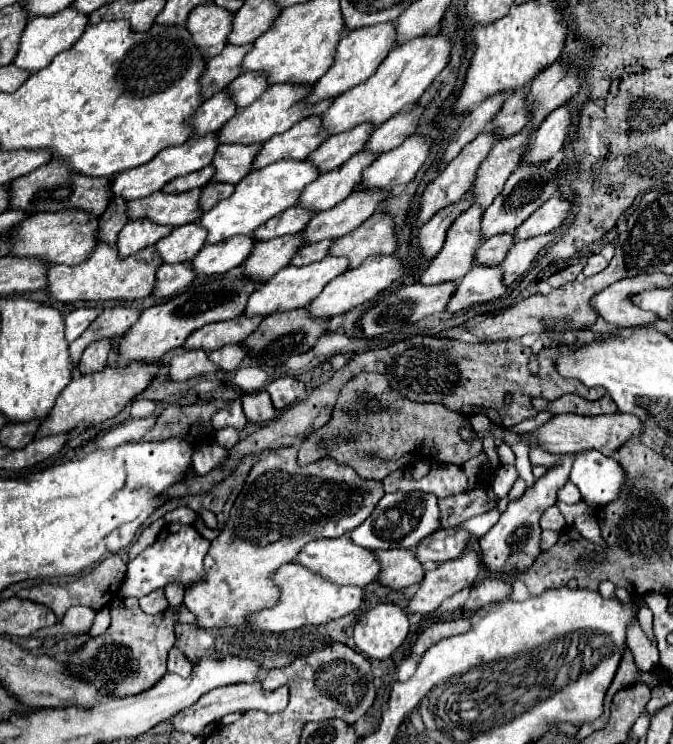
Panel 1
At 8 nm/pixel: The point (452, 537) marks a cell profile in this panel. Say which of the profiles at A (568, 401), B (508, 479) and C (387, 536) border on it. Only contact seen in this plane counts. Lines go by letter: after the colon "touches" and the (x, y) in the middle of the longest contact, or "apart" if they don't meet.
A: apart
B: apart
C: touches (428, 536)

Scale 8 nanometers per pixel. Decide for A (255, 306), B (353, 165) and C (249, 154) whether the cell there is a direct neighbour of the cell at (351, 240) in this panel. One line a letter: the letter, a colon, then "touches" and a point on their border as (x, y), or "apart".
A: touches (341, 256)
B: apart
C: apart

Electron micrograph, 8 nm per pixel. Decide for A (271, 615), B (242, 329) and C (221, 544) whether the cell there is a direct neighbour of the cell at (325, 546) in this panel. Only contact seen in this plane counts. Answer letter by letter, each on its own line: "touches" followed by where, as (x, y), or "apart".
A: touches (326, 578)
B: apart
C: touches (319, 538)

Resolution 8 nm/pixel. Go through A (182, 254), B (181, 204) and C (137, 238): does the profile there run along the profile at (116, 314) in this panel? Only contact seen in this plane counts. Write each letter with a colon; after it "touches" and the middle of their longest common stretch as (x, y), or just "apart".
A: apart
B: apart
C: apart

